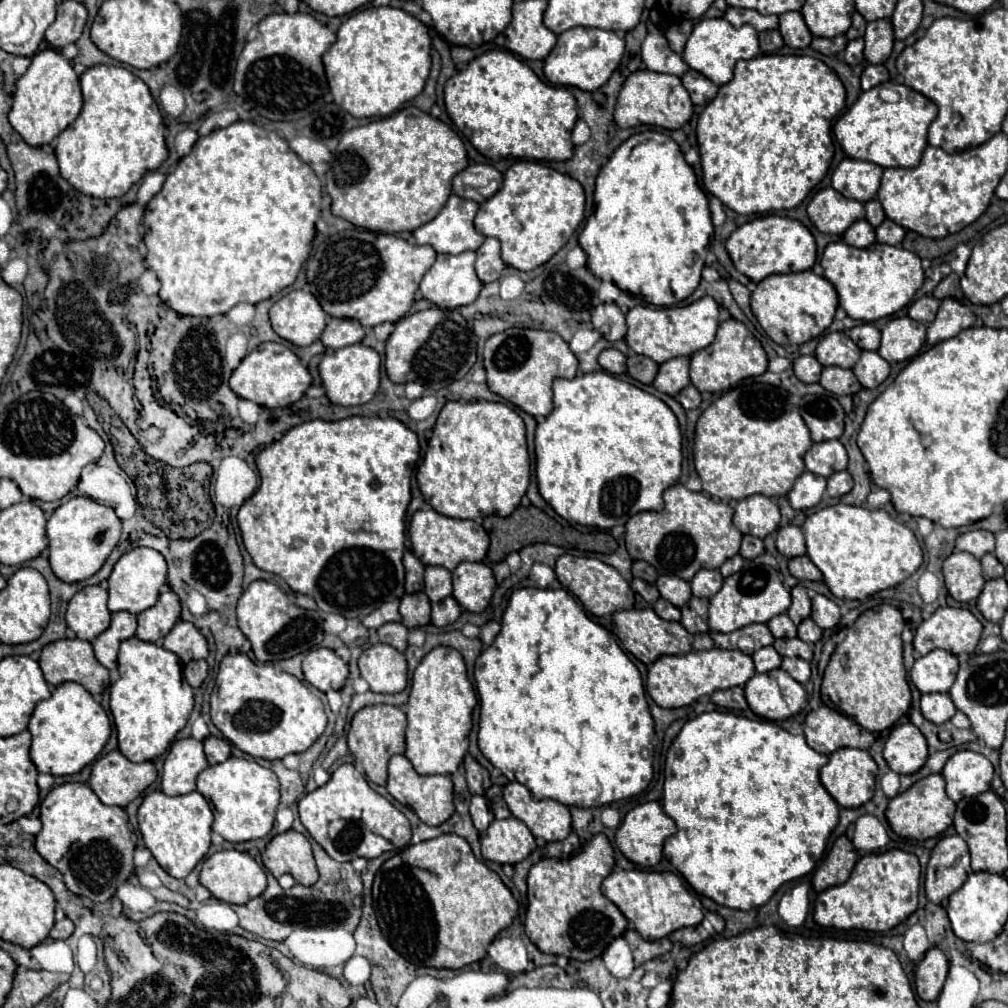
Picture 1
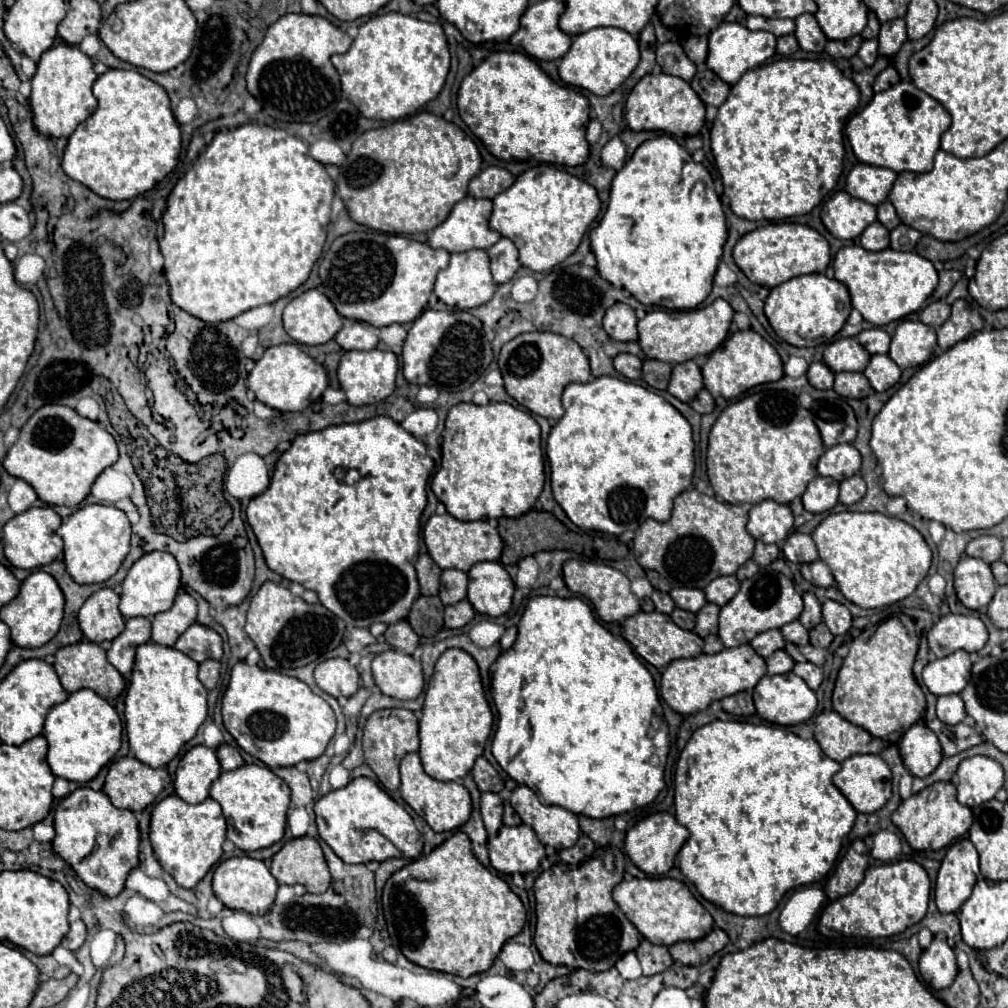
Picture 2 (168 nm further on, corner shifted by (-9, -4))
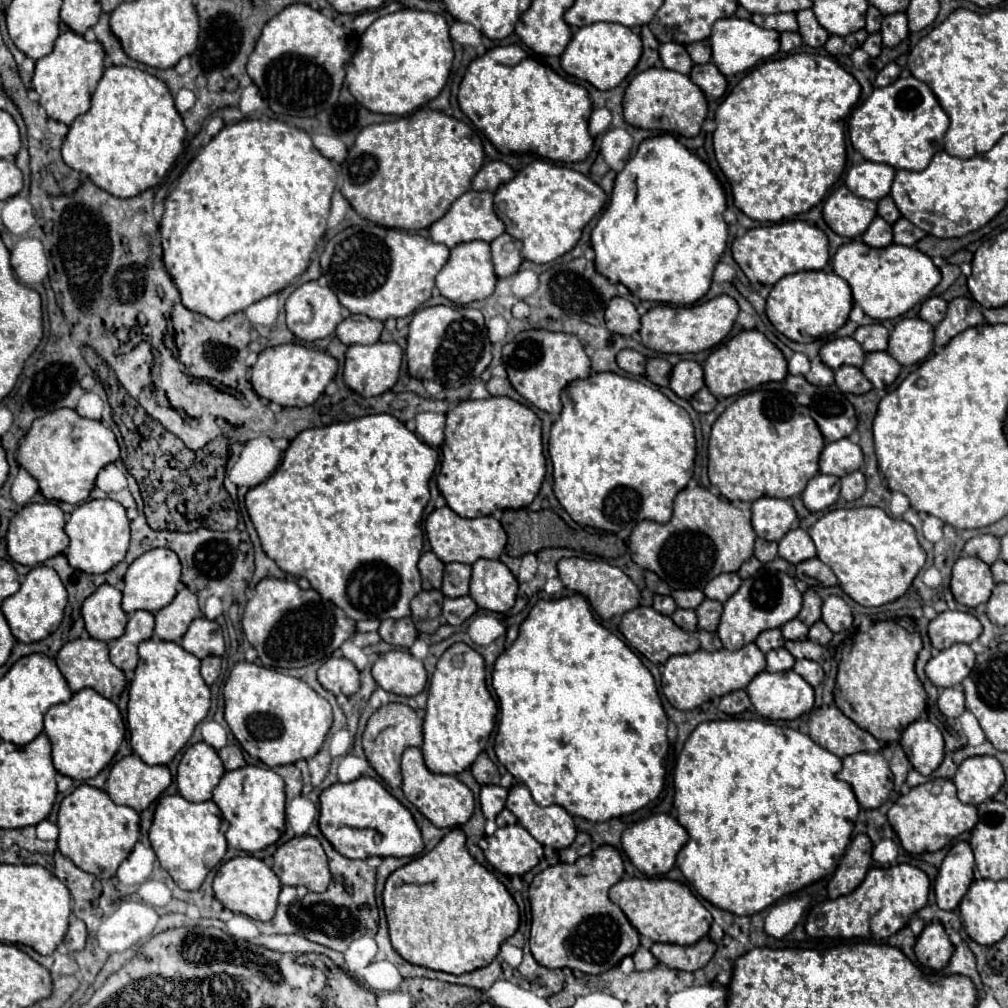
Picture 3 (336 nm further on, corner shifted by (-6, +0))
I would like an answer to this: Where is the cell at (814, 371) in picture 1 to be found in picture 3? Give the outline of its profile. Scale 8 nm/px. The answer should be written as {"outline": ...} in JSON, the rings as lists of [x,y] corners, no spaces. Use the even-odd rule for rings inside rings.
{"outline":[[[818,357],[812,361],[812,369],[806,373],[806,381],[812,385],[832,385],[834,383],[834,371],[826,367]]]}

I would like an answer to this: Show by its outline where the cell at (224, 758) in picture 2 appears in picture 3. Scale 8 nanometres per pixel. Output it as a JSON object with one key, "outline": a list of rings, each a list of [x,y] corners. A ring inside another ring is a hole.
{"outline":[[[226,745],[224,749],[220,749],[220,751],[218,751],[218,755],[220,755],[220,759],[222,759],[222,763],[224,763],[226,771],[240,769],[240,767],[244,767],[244,765],[246,765],[244,755],[242,755],[242,749],[240,749],[240,747],[236,747],[236,745]]]}

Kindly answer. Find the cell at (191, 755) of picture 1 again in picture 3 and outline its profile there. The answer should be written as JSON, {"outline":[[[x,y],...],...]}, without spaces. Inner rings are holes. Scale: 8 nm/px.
{"outline":[[[196,743],[188,747],[180,765],[178,765],[178,791],[184,799],[192,803],[212,799],[212,791],[226,773],[222,759],[216,749],[206,743]]]}

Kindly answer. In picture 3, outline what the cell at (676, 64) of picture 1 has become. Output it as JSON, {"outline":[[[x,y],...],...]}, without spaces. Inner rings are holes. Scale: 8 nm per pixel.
{"outline":[[[678,43],[660,45],[660,59],[662,59],[666,69],[678,71],[682,75],[688,75],[692,69],[692,59],[690,59],[686,47],[678,45]]]}

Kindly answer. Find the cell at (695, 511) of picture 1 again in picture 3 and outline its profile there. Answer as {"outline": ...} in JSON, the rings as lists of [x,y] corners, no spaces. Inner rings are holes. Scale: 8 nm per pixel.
{"outline":[[[694,487],[694,489],[682,489],[676,499],[674,499],[674,515],[668,523],[656,523],[656,521],[640,521],[628,539],[628,549],[630,557],[636,565],[642,569],[654,571],[660,579],[664,579],[670,589],[704,589],[704,585],[718,577],[720,573],[728,571],[738,571],[740,565],[752,557],[754,551],[754,539],[756,533],[752,529],[752,513],[734,507],[732,503],[722,501],[714,493],[710,493],[704,487]]]}

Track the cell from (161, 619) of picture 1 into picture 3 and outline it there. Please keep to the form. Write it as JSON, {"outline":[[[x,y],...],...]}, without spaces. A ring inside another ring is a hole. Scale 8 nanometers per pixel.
{"outline":[[[182,587],[174,601],[154,615],[156,617],[154,633],[164,641],[180,641],[188,625],[198,615],[200,615],[198,597],[188,587]]]}

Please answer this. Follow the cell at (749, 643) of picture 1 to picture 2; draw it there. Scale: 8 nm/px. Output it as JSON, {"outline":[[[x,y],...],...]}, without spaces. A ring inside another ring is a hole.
{"outline":[[[769,629],[759,633],[755,639],[749,641],[749,645],[761,655],[761,657],[769,657],[773,651],[779,651],[785,647],[785,639],[781,635],[779,629]]]}

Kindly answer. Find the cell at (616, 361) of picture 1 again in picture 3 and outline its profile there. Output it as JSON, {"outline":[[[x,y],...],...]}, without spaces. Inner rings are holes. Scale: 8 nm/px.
{"outline":[[[622,349],[622,351],[618,353],[618,365],[620,365],[626,373],[630,373],[630,375],[634,375],[634,377],[640,377],[640,375],[644,375],[644,371],[646,371],[646,357],[644,357],[642,353],[638,353],[638,351]]]}

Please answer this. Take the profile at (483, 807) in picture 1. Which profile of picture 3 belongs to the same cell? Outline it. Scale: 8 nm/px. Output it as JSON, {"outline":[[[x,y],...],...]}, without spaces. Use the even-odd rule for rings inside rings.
{"outline":[[[484,785],[480,791],[480,805],[486,819],[496,819],[496,815],[504,809],[508,791],[500,785]]]}

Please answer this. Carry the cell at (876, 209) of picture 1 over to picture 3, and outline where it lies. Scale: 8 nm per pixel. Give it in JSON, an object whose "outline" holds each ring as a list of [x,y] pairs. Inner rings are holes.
{"outline":[[[890,195],[878,201],[878,215],[880,215],[882,219],[886,219],[888,223],[896,223],[896,221],[900,219],[900,211],[898,211],[898,207],[894,205],[894,201],[892,201]]]}

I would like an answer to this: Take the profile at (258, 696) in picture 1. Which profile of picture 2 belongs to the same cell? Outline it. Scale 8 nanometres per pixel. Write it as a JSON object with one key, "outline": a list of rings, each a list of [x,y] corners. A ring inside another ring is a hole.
{"outline":[[[245,661],[235,663],[235,667],[231,669],[231,679],[221,701],[221,713],[223,713],[223,725],[235,737],[237,745],[245,753],[263,761],[267,767],[291,767],[299,761],[317,759],[325,751],[335,733],[333,709],[325,699],[315,695],[301,679],[283,675],[273,669],[261,669],[257,665],[251,667]]]}

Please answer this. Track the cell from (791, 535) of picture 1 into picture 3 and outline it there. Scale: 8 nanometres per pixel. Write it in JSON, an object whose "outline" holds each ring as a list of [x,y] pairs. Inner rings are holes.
{"outline":[[[792,527],[784,537],[782,541],[778,543],[778,555],[786,561],[790,561],[792,565],[798,565],[806,559],[812,559],[816,557],[816,545],[814,541],[810,539],[810,535],[800,529],[800,527]]]}

